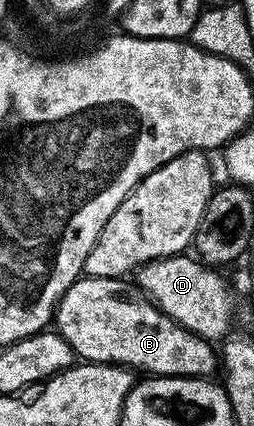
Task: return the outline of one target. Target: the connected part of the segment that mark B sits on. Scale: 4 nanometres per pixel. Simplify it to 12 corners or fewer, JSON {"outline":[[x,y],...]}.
{"outline":[[77,278],[57,333],[79,359],[210,376],[220,354],[121,278]]}

